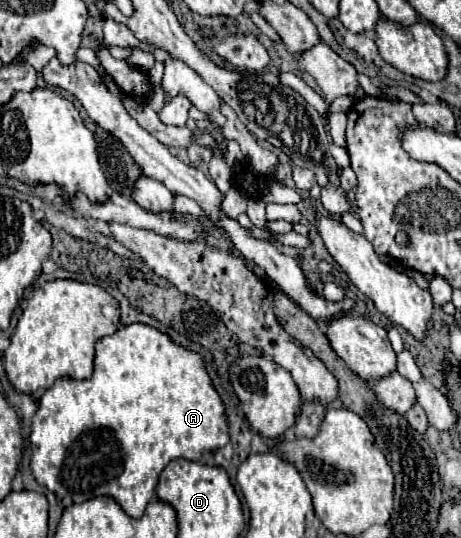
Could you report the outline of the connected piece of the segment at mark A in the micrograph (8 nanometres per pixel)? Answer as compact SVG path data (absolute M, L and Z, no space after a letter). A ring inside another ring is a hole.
M129 324L129 326L121 326L115 334L111 336L103 336L97 340L95 344L95 372L91 378L87 380L67 380L67 376L63 376L63 380L57 380L39 400L39 410L33 416L33 426L31 426L31 470L33 476L39 484L47 486L51 492L55 492L55 496L65 504L77 504L77 502L85 502L89 498L95 496L113 496L121 508L131 516L131 518L141 518L145 512L145 506L149 504L149 500L155 496L155 488L157 488L157 478L161 474L161 470L175 458L185 458L185 460L199 460L205 452L209 450L217 450L221 446L225 446L229 442L229 424L227 424L227 416L225 416L225 404L219 396L219 392L215 390L207 370L205 370L205 358L181 344L175 344L167 334L159 332L153 326L147 324Z

